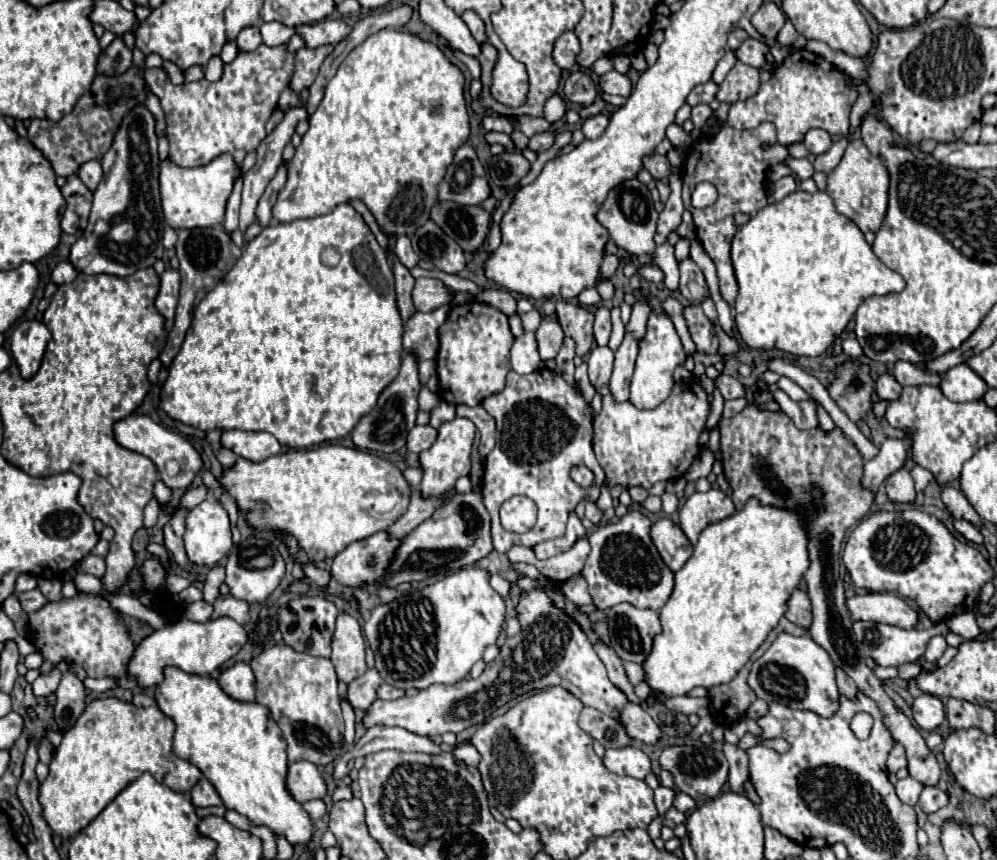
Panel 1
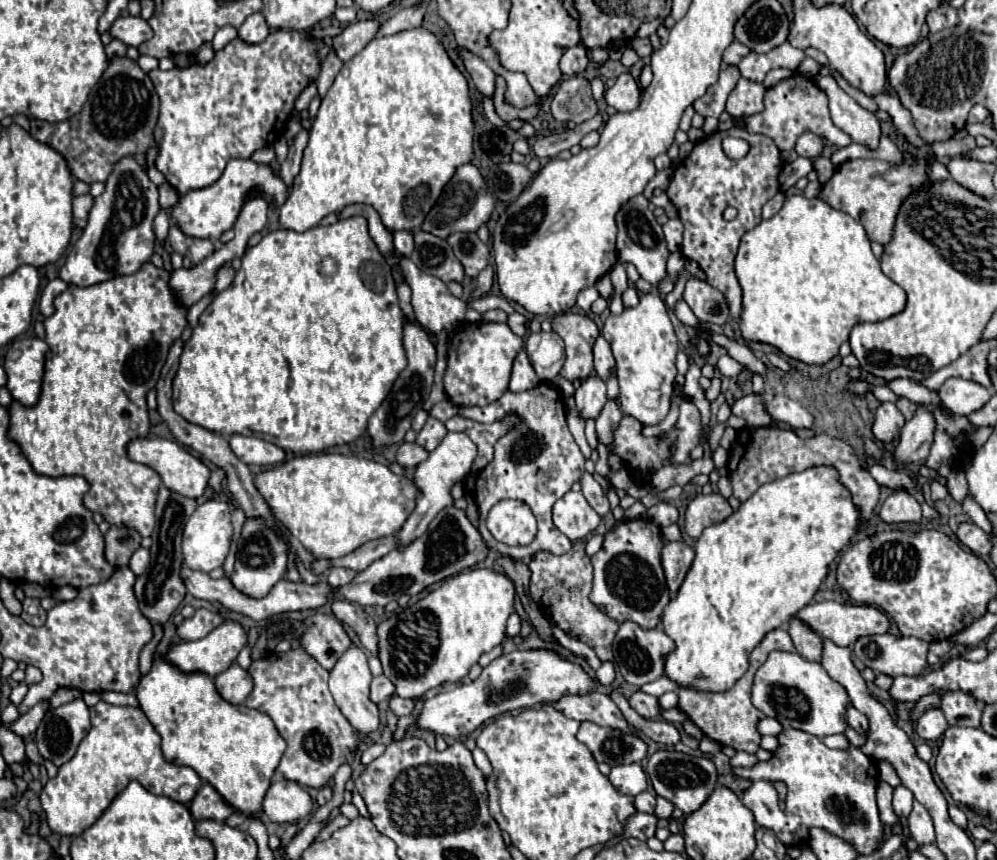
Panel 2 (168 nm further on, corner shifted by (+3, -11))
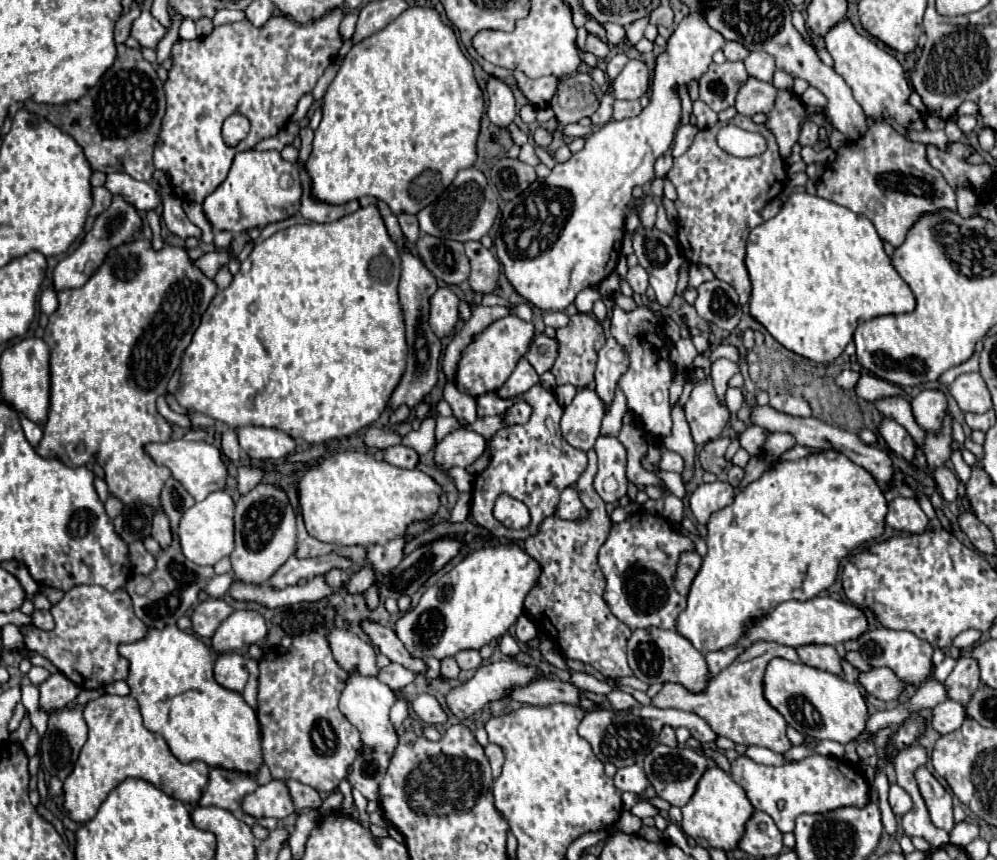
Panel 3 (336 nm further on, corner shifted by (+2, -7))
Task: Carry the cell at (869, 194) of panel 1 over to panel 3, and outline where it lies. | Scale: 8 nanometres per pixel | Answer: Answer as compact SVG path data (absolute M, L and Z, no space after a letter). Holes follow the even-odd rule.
M886 121L872 123L862 139L838 149L838 159L826 167L818 181L818 195L868 217L880 239L894 247L904 241L906 231L922 211L938 211L942 207L956 209L954 189L946 183L944 175L928 163L926 145L908 141Z

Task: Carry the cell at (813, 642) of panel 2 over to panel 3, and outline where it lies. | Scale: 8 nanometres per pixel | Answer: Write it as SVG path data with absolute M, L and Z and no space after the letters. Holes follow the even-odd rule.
M802 645L796 651L800 655L800 661L810 667L818 667L822 671L830 671L836 675L842 673L840 657L832 645Z

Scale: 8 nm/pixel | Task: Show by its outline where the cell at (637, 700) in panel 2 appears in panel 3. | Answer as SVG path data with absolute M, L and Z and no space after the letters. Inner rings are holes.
M620 689L608 693L608 699L610 699L612 709L618 709L618 711L622 711L622 709L632 709L632 707L642 707L630 693L624 693L624 691L620 691Z

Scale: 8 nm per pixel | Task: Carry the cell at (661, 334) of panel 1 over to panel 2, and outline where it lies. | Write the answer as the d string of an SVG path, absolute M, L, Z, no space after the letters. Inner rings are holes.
M647 293L647 297L641 297L637 307L623 309L621 315L609 315L603 327L603 337L611 343L617 361L621 411L643 425L657 425L665 419L677 375L677 335L667 315L665 301L655 295L657 293Z

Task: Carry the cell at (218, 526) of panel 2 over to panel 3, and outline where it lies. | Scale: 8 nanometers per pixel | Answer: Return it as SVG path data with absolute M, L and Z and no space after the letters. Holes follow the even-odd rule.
M214 491L182 515L178 537L184 555L196 565L214 565L234 551L234 501L226 491Z

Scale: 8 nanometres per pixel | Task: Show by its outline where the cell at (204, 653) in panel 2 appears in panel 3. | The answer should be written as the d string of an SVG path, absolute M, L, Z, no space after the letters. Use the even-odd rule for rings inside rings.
M234 611L226 617L210 639L214 653L240 651L248 645L260 643L266 637L266 621L256 611Z

